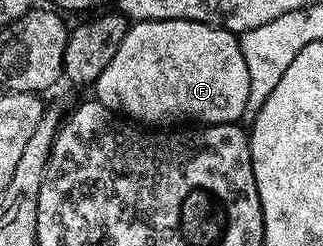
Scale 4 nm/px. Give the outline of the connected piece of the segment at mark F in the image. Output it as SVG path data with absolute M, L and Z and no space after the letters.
M184 20L132 23L127 29L121 46L117 46L117 54L113 54L113 62L109 62L109 66L105 66L105 70L101 70L101 74L95 80L93 91L96 92L94 95L101 98L102 103L108 105L112 112L125 114L128 121L138 122L140 125L147 124L150 120L155 124L163 124L166 120L187 120L183 122L194 122L199 126L233 124L242 121L247 110L249 66L245 66L245 58L241 54L241 46L239 45L239 36L224 28L214 28L213 26L205 26L201 22L185 22Z

